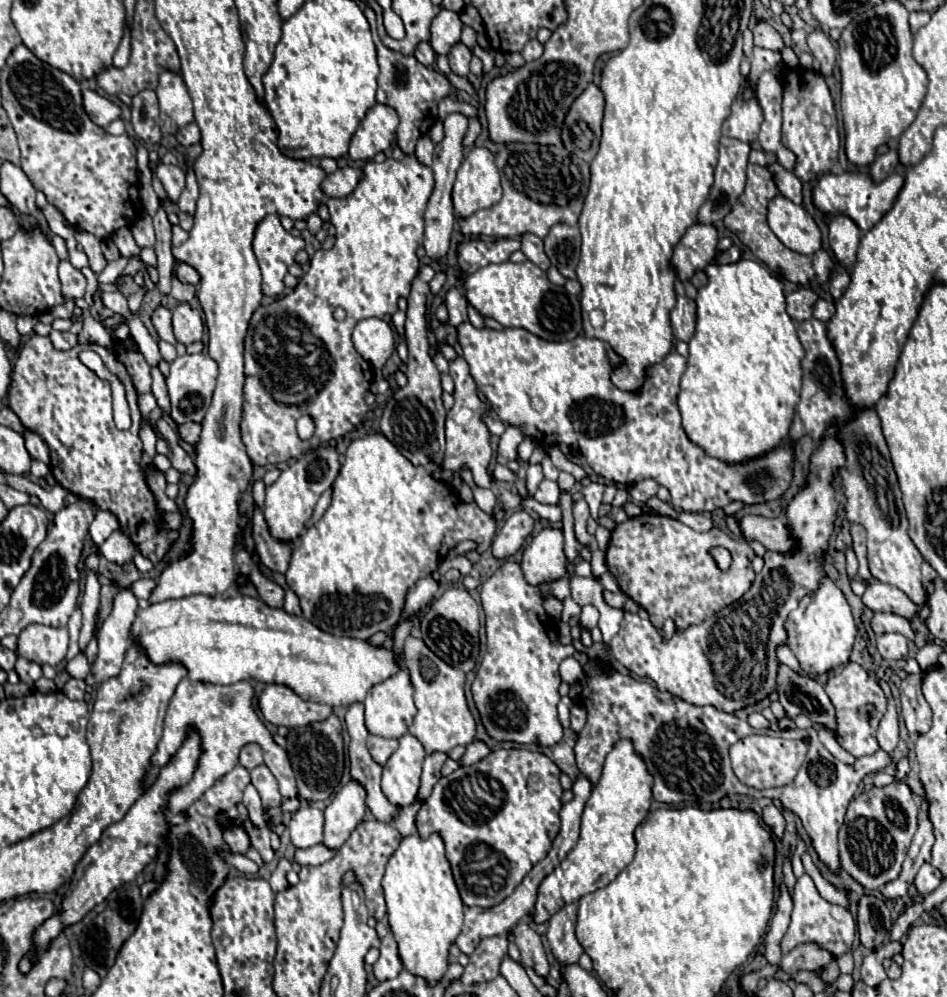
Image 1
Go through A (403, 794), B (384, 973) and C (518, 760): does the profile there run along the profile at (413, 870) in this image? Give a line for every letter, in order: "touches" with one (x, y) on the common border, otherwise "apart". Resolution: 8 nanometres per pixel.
A: apart
B: touches (397, 948)
C: touches (447, 859)

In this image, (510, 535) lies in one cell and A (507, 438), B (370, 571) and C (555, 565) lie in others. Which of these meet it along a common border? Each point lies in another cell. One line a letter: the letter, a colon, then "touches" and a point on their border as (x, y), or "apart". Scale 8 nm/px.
A: apart
B: touches (495, 534)
C: touches (525, 542)

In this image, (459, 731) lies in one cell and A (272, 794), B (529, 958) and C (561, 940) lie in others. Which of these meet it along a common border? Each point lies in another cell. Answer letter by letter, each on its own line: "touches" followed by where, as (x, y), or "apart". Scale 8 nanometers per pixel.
A: apart
B: apart
C: apart

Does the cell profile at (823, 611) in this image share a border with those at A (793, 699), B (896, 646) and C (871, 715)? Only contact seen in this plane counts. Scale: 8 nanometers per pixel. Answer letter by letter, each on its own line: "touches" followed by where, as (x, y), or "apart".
A: touches (811, 675)
B: apart
C: touches (837, 668)

